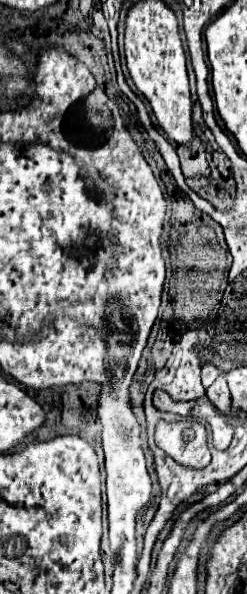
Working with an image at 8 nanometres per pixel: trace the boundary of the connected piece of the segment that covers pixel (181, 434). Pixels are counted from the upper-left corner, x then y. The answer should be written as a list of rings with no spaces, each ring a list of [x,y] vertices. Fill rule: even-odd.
[[[160,421],[156,425],[156,441],[160,441],[160,447],[184,467],[204,469],[210,465],[211,453],[206,441],[206,428],[198,421]],[[190,429],[194,429],[192,437]]]

